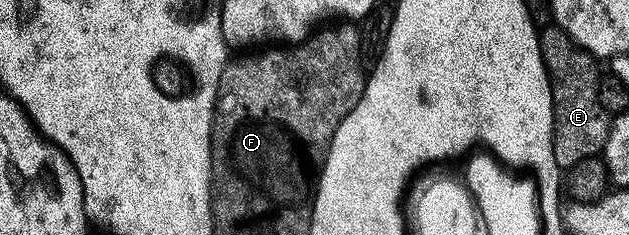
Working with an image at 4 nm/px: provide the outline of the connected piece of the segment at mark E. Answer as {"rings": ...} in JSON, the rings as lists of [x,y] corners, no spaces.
{"rings":[[[545,26],[539,32],[541,38],[541,57],[549,75],[549,85],[553,95],[553,153],[558,168],[568,170],[583,158],[601,156],[605,151],[607,134],[611,123],[611,112],[601,101],[601,76],[597,73],[598,61],[589,52],[578,48],[571,37],[556,26]]]}

